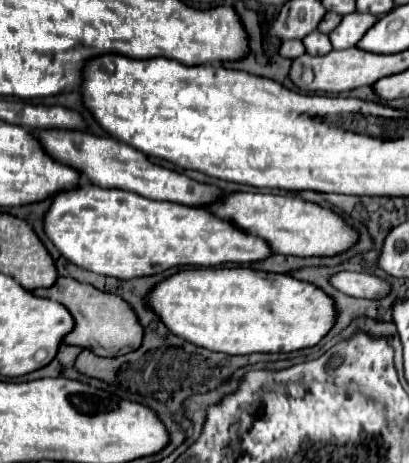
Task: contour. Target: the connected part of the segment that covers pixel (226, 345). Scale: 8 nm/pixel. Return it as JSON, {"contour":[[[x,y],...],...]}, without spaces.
{"contour":[[[243,267],[179,271],[159,283],[147,303],[175,335],[227,355],[291,353],[315,347],[339,315],[335,301],[311,283]]]}

